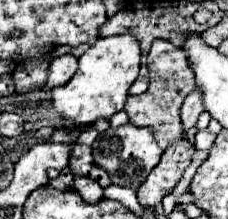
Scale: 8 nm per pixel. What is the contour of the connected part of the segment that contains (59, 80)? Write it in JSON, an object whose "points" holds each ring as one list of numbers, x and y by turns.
{"points":[[65,54,65,56,59,56,51,62,49,66,49,78,47,78,47,88,57,88,57,86,63,86,67,84,73,74,77,72,77,58,71,56,71,54]]}

